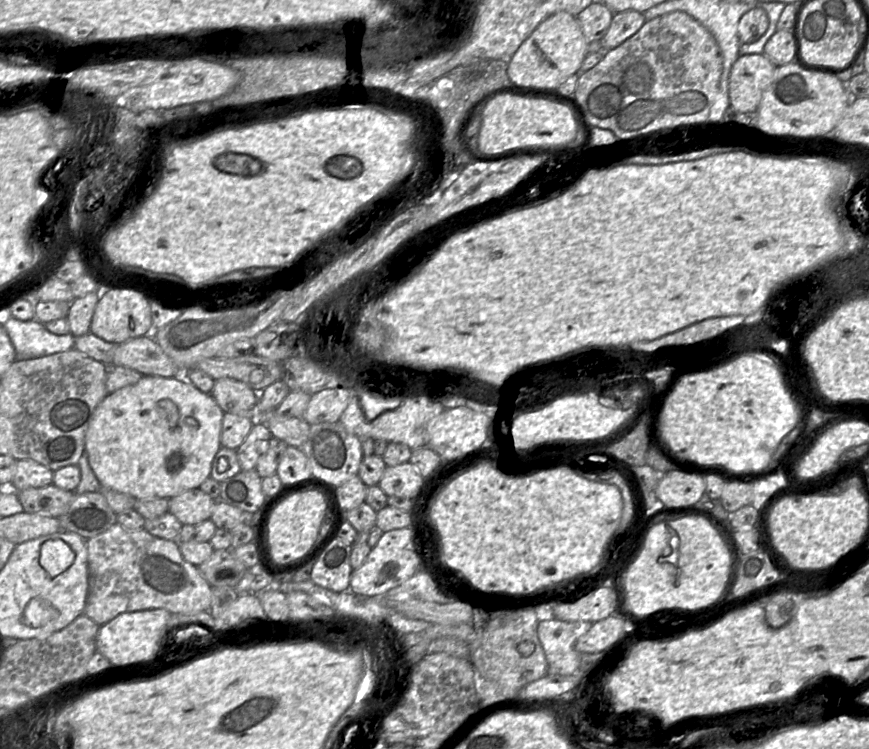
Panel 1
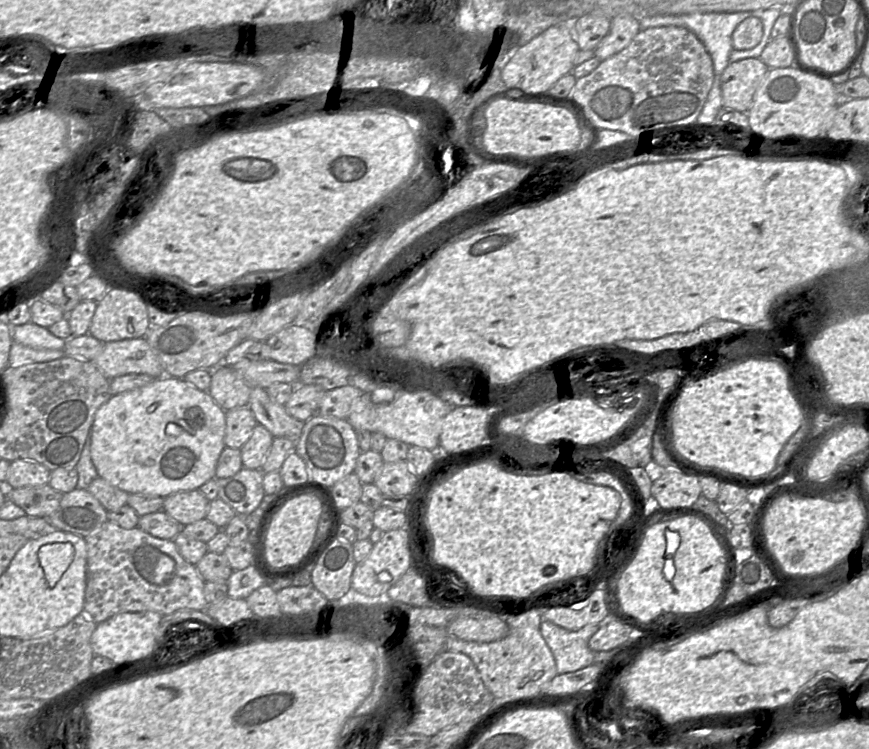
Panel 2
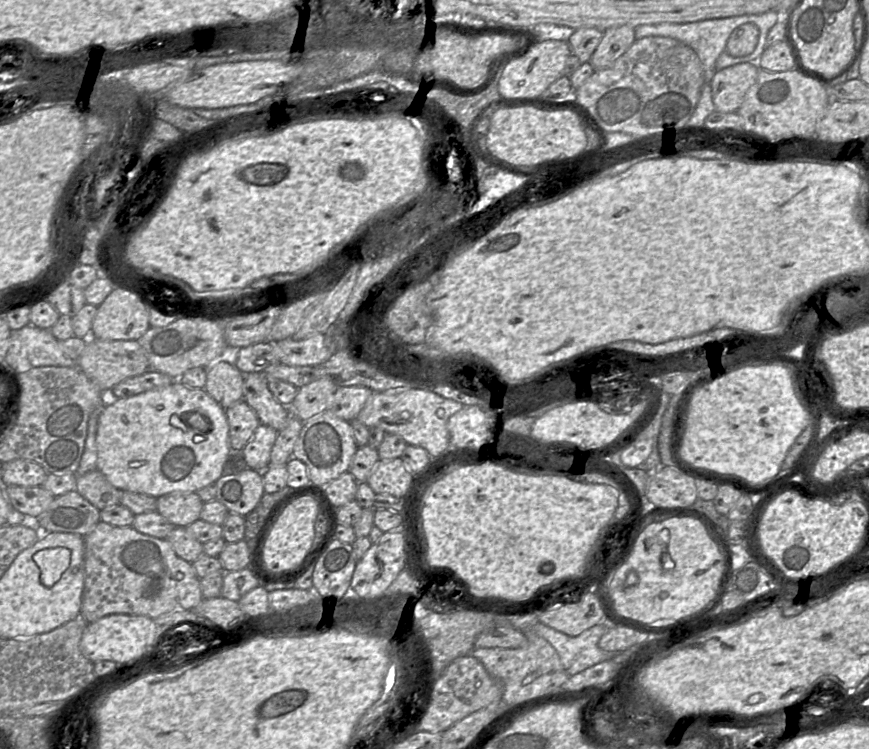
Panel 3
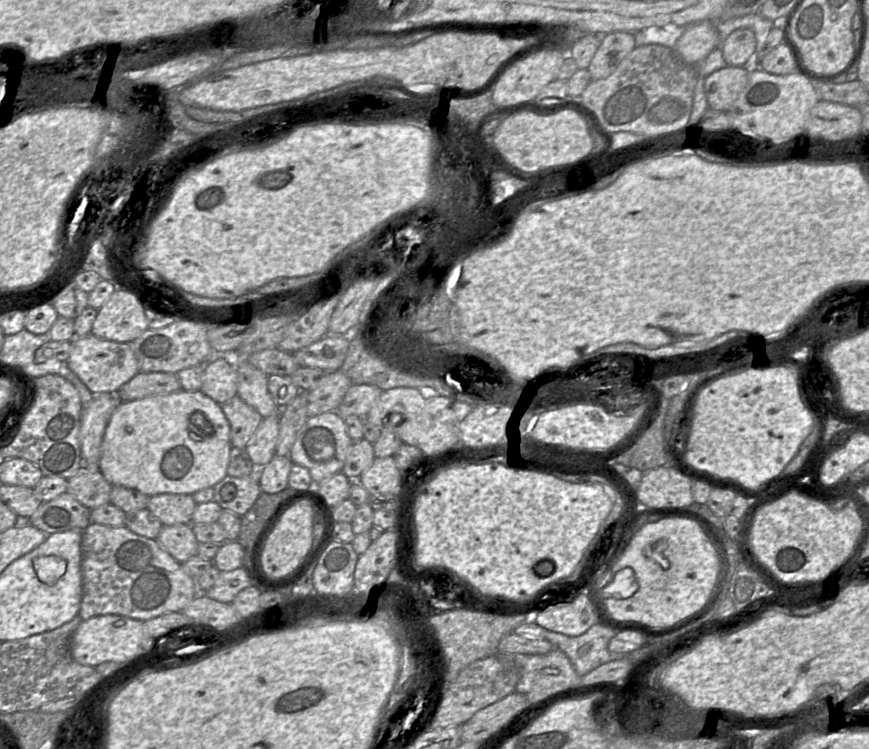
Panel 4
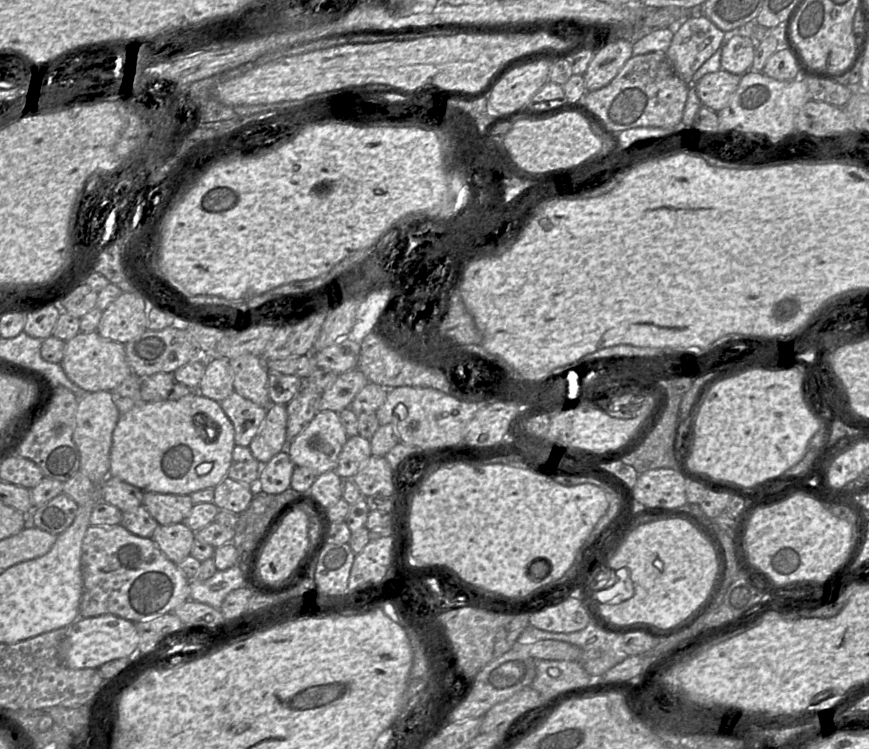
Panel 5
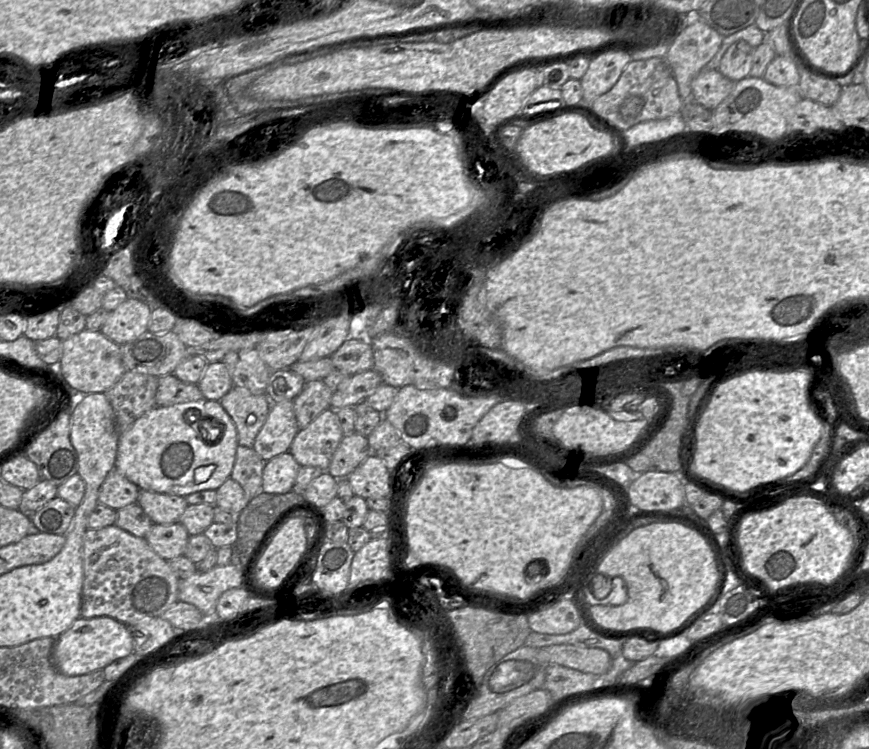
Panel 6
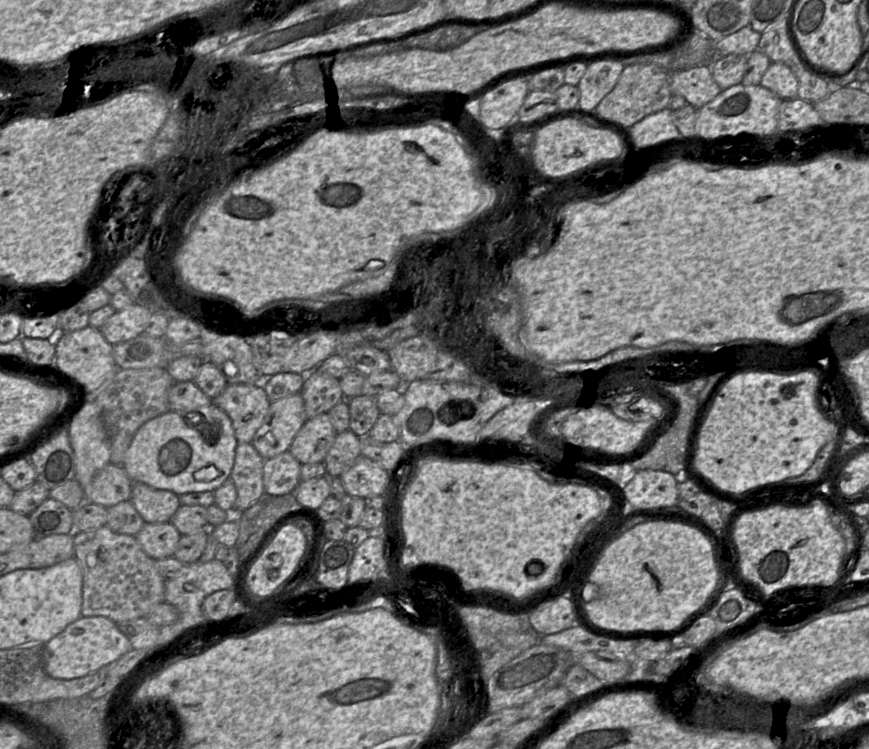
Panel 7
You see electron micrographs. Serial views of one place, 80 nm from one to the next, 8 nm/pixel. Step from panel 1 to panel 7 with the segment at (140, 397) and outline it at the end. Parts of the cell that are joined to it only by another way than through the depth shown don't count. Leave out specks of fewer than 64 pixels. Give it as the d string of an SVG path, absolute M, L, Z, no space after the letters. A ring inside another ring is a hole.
M213 403L195 411L210 428L202 428L197 419L191 422L186 416L183 418L170 410L150 419L136 431L121 465L133 482L180 496L193 492L214 492L230 479L238 445L230 418ZM210 433L214 440L208 439Z

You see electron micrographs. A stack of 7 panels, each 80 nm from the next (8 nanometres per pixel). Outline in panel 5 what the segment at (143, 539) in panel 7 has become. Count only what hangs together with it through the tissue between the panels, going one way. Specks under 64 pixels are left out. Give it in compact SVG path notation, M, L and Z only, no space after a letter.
M185 523L159 525L151 539L169 560L178 564L190 555L195 532Z

